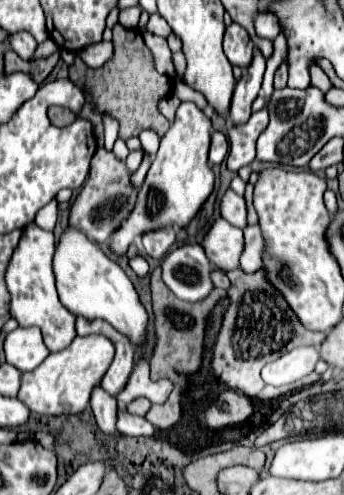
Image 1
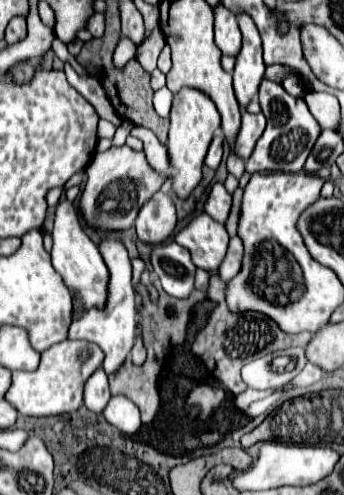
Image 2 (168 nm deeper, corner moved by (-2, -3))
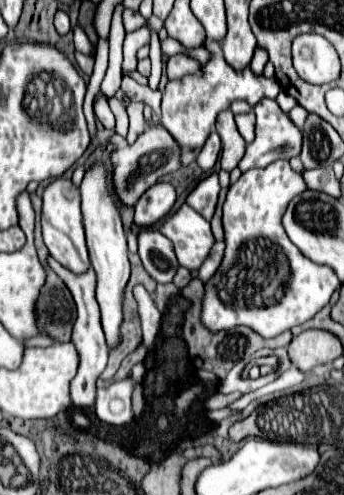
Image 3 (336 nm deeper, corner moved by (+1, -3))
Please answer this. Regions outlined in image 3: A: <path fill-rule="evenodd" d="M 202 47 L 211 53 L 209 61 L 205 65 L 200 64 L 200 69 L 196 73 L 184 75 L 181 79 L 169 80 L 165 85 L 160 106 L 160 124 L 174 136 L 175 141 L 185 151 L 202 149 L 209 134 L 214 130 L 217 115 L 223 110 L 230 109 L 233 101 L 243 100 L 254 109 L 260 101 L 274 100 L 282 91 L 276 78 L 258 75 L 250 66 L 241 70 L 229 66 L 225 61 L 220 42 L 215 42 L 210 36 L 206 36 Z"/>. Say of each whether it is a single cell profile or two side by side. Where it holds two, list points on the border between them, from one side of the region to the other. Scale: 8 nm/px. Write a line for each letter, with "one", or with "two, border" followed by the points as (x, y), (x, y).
A: one

